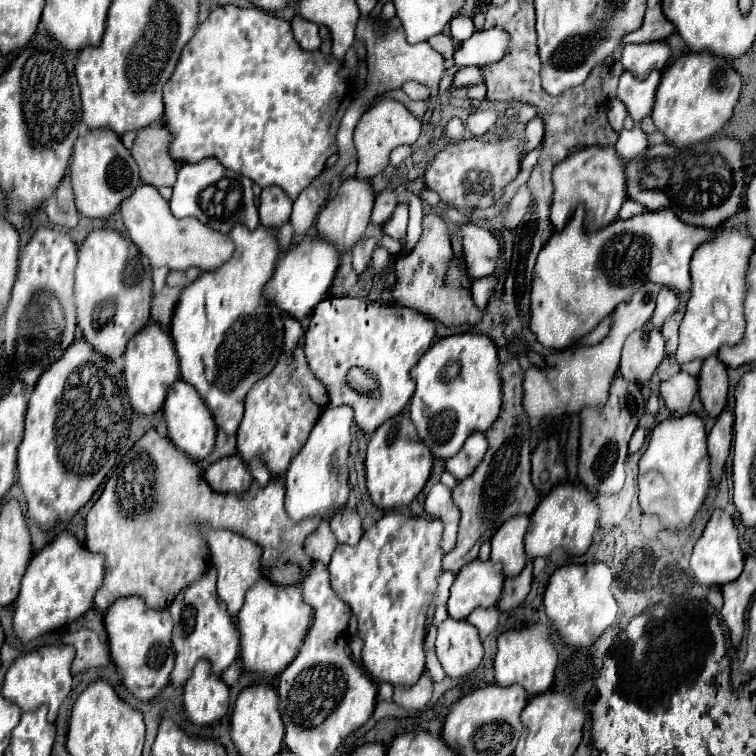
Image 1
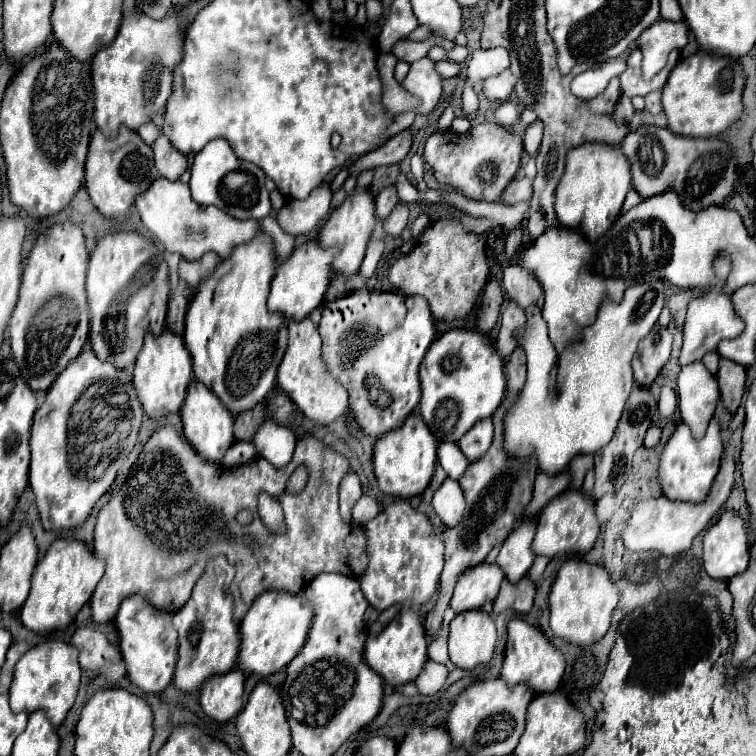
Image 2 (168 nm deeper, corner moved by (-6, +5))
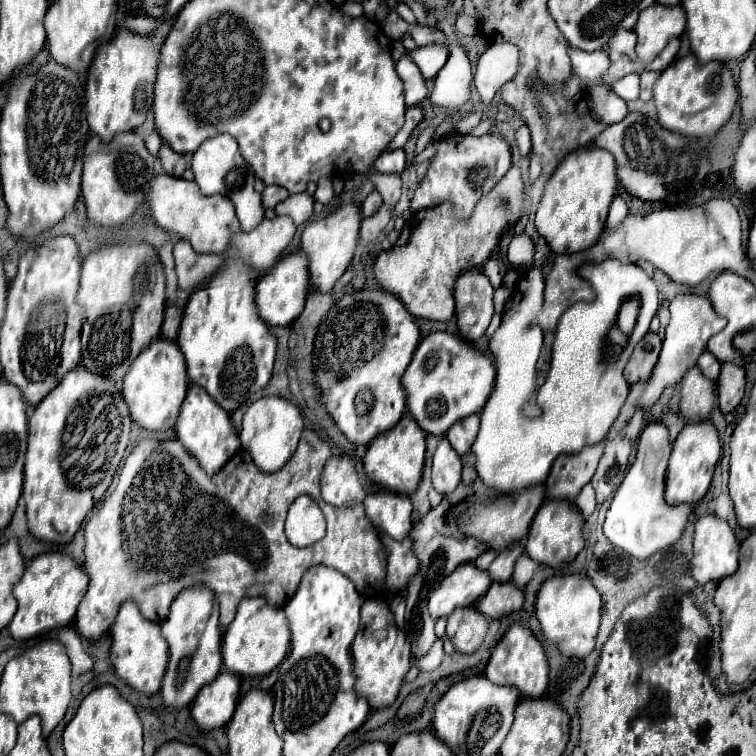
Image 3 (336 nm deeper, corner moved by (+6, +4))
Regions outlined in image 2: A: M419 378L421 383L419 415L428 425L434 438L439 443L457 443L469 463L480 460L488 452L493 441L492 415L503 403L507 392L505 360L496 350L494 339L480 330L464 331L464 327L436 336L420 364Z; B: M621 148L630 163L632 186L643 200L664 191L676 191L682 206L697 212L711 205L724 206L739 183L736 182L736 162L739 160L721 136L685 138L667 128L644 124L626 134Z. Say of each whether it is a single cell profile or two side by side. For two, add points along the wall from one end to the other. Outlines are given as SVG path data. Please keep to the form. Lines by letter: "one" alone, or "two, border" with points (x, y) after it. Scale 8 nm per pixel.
A: two, border (491, 418), (487, 417), (478, 421), (457, 444)
B: one

